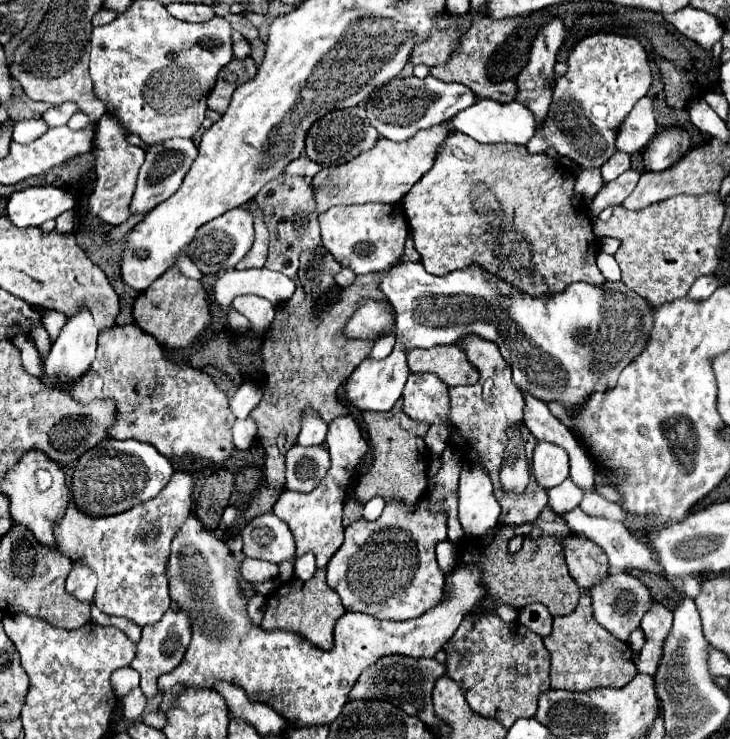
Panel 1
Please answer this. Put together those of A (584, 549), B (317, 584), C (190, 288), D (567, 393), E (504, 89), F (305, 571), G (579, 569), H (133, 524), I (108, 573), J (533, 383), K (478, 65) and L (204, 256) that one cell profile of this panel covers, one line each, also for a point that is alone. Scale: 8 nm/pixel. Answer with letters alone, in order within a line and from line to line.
A G
B
C
D J
E K
F
H I
L

